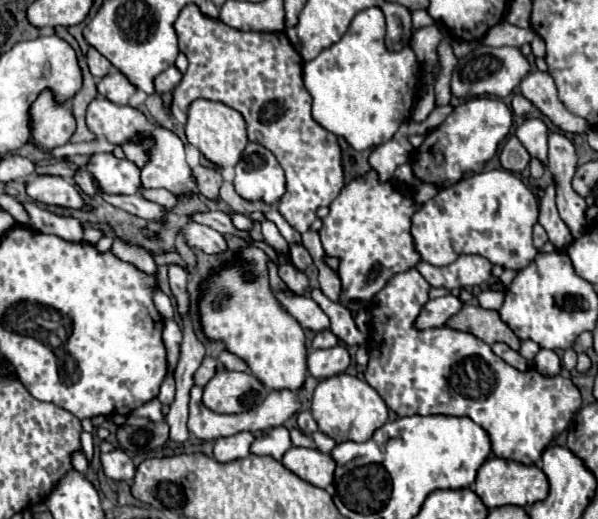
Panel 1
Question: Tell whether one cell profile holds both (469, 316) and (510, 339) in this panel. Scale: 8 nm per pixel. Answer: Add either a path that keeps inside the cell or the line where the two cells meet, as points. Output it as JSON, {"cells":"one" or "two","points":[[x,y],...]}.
{"cells":"one","points":[[489,324]]}

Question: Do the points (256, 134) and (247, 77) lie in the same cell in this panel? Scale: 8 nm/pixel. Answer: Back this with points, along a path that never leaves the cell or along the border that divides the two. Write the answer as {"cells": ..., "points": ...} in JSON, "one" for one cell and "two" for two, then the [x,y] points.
{"cells":"one","points":[[254,124],[260,102]]}

